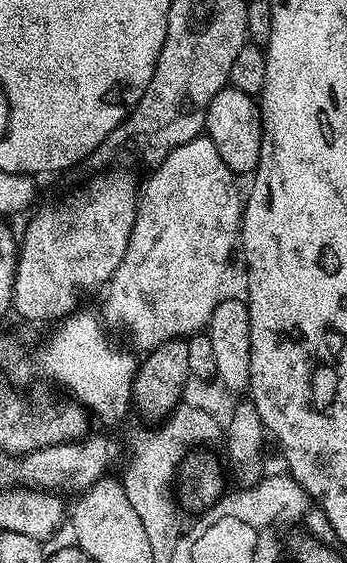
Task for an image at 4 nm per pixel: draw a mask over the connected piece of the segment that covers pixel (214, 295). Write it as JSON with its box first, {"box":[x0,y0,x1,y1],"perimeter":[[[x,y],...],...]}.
{"box":[99,136,243,352],"perimeter":[[[198,136],[192,138],[187,144],[183,144],[179,148],[175,148],[175,152],[171,152],[157,165],[152,171],[153,175],[149,178],[149,183],[144,183],[143,189],[139,194],[137,204],[137,219],[133,225],[133,231],[129,237],[129,247],[123,256],[123,260],[119,264],[119,268],[115,268],[115,272],[108,280],[104,287],[105,303],[99,309],[100,317],[103,319],[106,327],[114,326],[117,330],[122,330],[125,334],[133,337],[135,345],[141,349],[141,352],[154,350],[156,346],[161,346],[167,340],[172,338],[188,339],[190,336],[204,331],[208,322],[211,320],[211,314],[214,312],[217,303],[223,298],[221,293],[221,285],[225,282],[225,265],[229,262],[233,250],[238,249],[239,235],[241,232],[241,211],[243,209],[243,194],[237,191],[235,175],[233,171],[227,168],[227,164],[223,164],[223,156],[219,156],[219,152],[215,148],[215,144],[208,136]]]}

